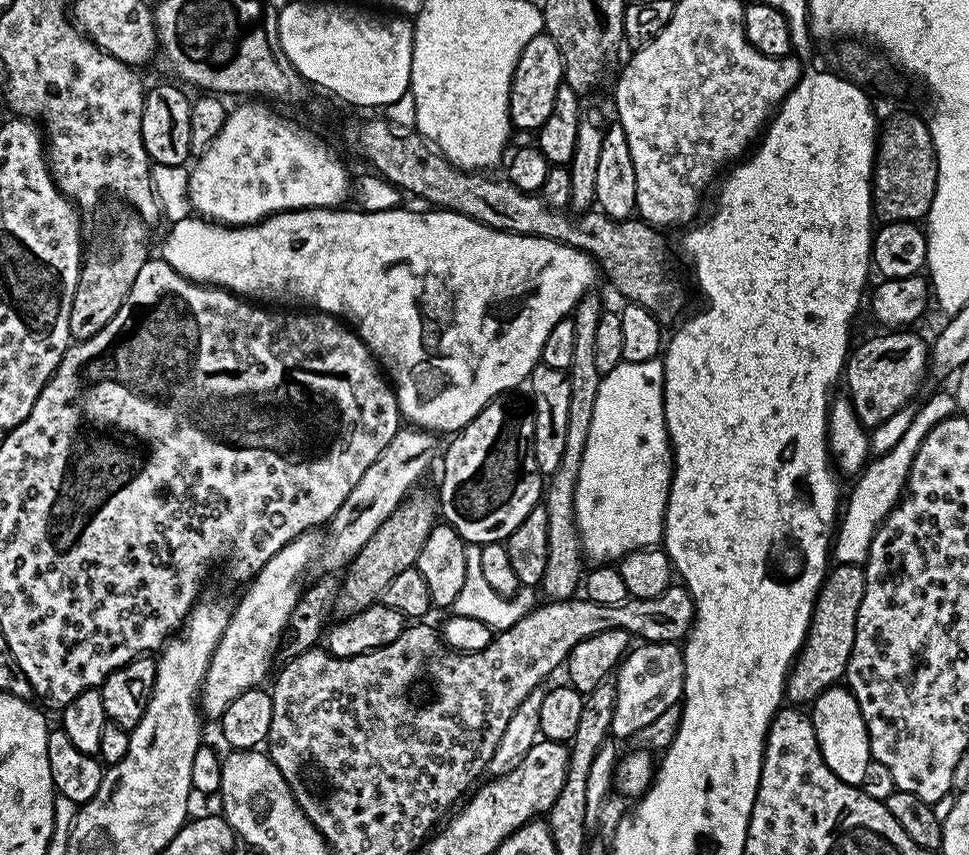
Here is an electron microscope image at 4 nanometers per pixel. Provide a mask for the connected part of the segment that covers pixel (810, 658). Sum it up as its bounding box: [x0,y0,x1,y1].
[786,564,865,705]

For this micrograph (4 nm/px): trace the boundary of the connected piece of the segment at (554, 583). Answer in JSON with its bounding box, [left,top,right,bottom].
[542,442,584,598]

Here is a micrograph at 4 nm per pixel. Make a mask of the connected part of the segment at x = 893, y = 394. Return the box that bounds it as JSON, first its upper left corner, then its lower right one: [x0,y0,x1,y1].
[846,330,930,430]

